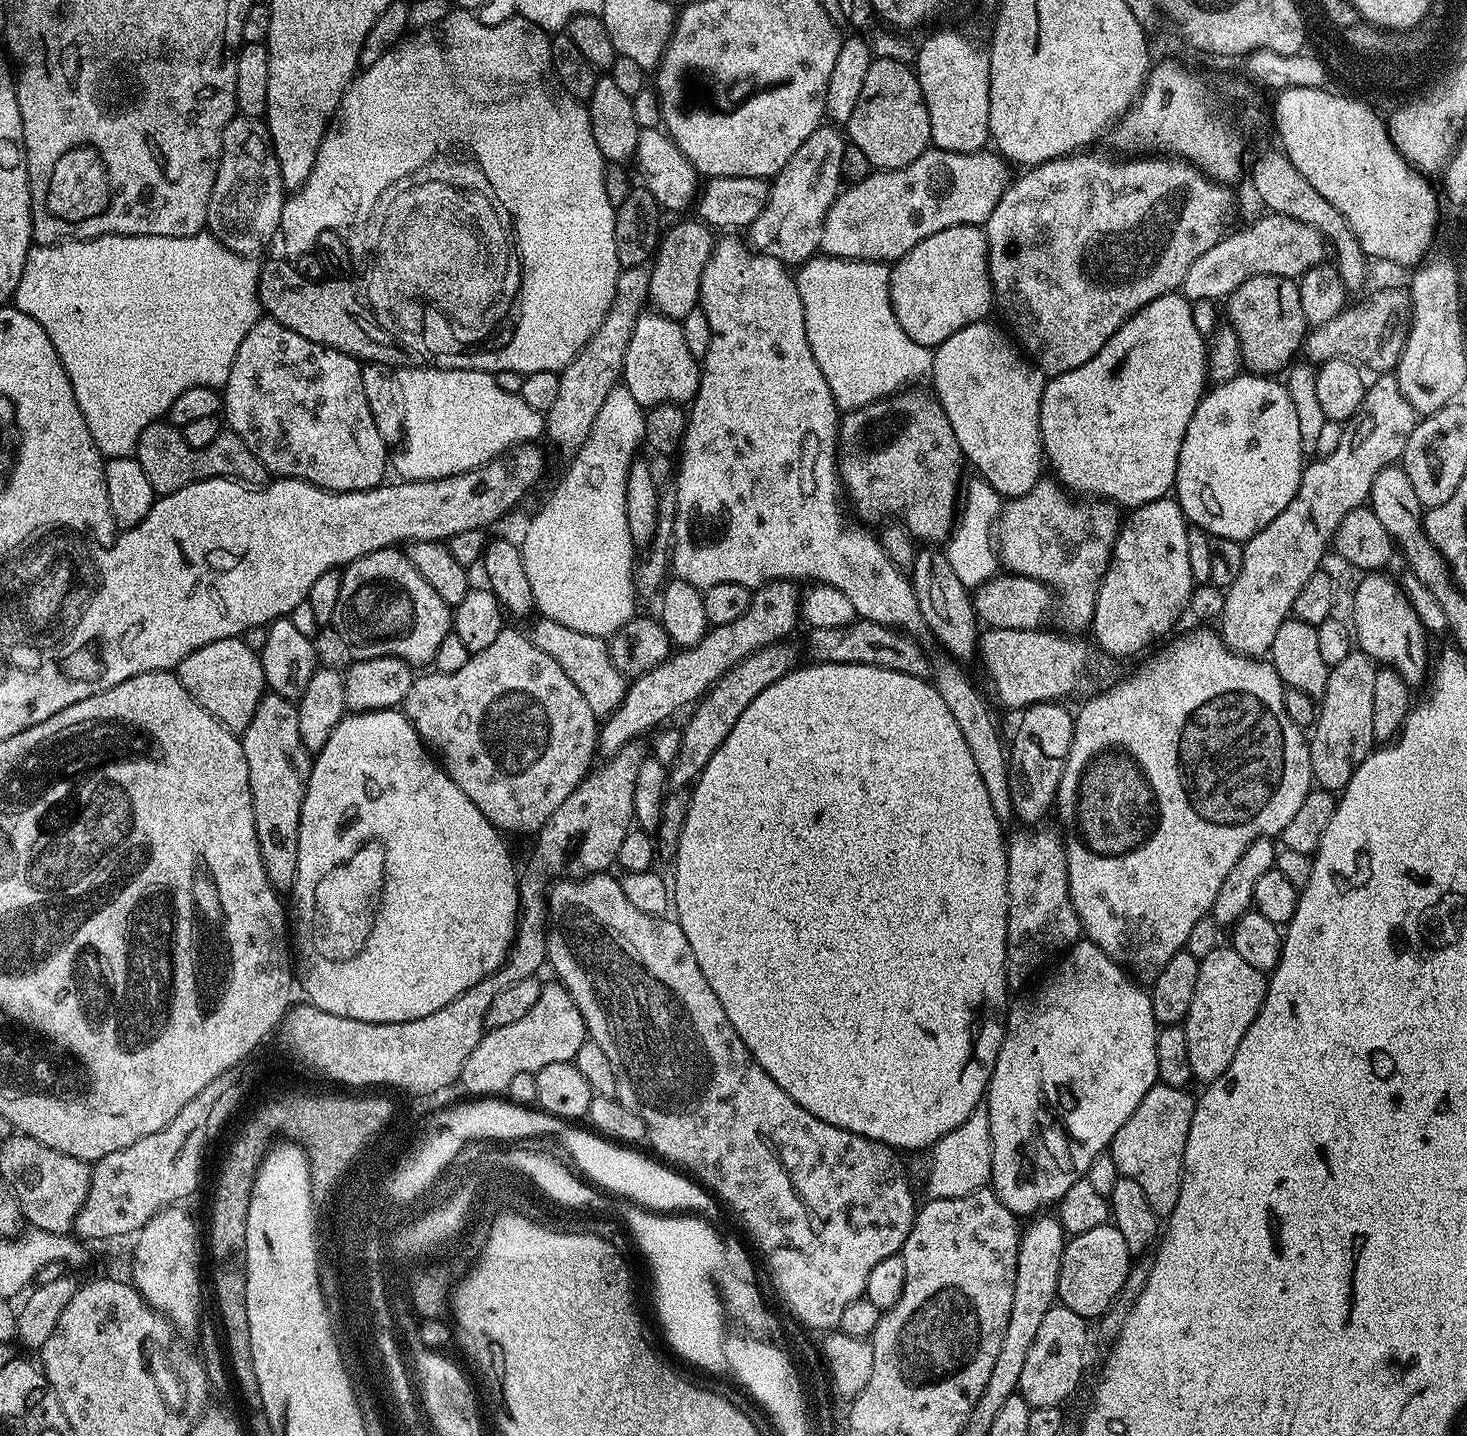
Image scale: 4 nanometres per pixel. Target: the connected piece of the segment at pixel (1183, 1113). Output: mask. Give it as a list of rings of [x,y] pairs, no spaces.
[[[1156,1083],[1138,1102],[1138,1110],[1114,1134],[1110,1151],[1114,1166],[1118,1166],[1121,1176],[1134,1178],[1146,1193],[1154,1214],[1161,1218],[1171,1216],[1174,1206],[1178,1206],[1180,1183],[1184,1173],[1184,1151],[1186,1138],[1190,1134],[1190,1122],[1194,1118],[1197,1097],[1191,1096],[1188,1088],[1175,1088]]]

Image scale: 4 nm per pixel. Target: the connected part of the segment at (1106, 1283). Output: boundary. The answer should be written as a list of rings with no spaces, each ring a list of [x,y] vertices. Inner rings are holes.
[[[1109,1222],[1071,1237],[1065,1243],[1062,1266],[1058,1270],[1059,1303],[1085,1318],[1102,1315],[1115,1302],[1116,1295],[1124,1292],[1129,1267],[1130,1253],[1115,1224]]]

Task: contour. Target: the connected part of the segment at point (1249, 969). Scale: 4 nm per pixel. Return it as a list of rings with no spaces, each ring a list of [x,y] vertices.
[[[1231,946],[1212,948],[1205,956],[1199,957],[1200,973],[1194,986],[1194,1002],[1190,1002],[1188,1017],[1182,1025],[1186,1034],[1186,1050],[1190,1053],[1190,1070],[1197,1081],[1211,1082],[1217,1080],[1230,1066],[1234,1058],[1234,1050],[1238,1050],[1238,1042],[1250,1030],[1254,1018],[1258,1018],[1260,1008],[1264,1005],[1264,995],[1268,993],[1268,980],[1265,973],[1254,970],[1250,962],[1244,961]]]

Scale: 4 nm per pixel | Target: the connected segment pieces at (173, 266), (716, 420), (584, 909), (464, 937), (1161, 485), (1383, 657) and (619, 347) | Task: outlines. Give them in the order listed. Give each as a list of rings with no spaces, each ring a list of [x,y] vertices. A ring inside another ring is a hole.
[[[207,231],[186,238],[96,236],[92,240],[64,240],[59,244],[41,244],[28,249],[26,266],[22,266],[22,282],[18,282],[18,290],[14,297],[14,307],[22,310],[22,314],[30,314],[30,318],[34,318],[34,322],[38,322],[42,330],[46,330],[46,338],[54,342],[54,350],[58,350],[58,358],[70,378],[78,410],[82,410],[82,418],[86,418],[90,438],[94,438],[101,456],[132,456],[136,450],[138,434],[142,434],[146,426],[167,417],[174,398],[178,398],[182,390],[190,390],[194,386],[219,389],[230,378],[234,354],[238,354],[242,338],[250,334],[250,330],[262,316],[258,298],[260,264],[254,261],[252,256],[240,256],[237,252],[222,246],[222,242],[218,242]]]
[[[724,234],[724,236],[715,241],[712,246],[712,253],[706,262],[706,266],[702,270],[702,286],[700,287],[700,303],[698,307],[706,314],[706,319],[710,322],[710,350],[702,358],[702,371],[700,374],[700,388],[696,392],[695,400],[691,401],[690,411],[686,416],[686,427],[684,430],[684,443],[682,451],[678,456],[678,471],[674,476],[674,487],[676,489],[676,534],[672,541],[672,551],[670,553],[670,568],[679,579],[690,582],[698,590],[709,588],[710,586],[718,586],[718,582],[738,582],[742,586],[751,588],[763,588],[766,584],[771,584],[773,580],[791,580],[793,582],[801,582],[800,580],[812,580],[808,582],[819,582],[821,584],[829,584],[834,586],[834,590],[842,590],[842,594],[846,594],[846,598],[850,598],[850,603],[854,606],[857,617],[861,620],[869,620],[870,622],[878,622],[887,628],[899,628],[902,632],[909,634],[920,634],[925,631],[924,619],[922,618],[922,610],[918,610],[918,598],[912,589],[911,579],[902,571],[901,568],[894,562],[890,562],[890,558],[886,558],[886,550],[882,550],[877,533],[867,532],[865,525],[860,522],[856,524],[848,524],[844,528],[844,508],[840,505],[840,496],[842,497],[842,485],[840,482],[840,474],[836,466],[836,445],[840,434],[840,417],[834,398],[830,394],[830,386],[826,386],[826,378],[822,378],[822,370],[818,370],[818,362],[814,362],[814,350],[810,350],[810,342],[806,338],[806,318],[802,310],[802,298],[798,294],[798,286],[796,285],[793,273],[780,260],[775,260],[773,256],[764,256],[760,252],[753,250],[743,239],[740,240],[739,235]]]
[[[596,872],[592,876],[583,878],[561,878],[549,887],[548,890],[548,964],[550,968],[556,971],[555,979],[564,985],[564,989],[574,998],[574,1004],[578,1006],[578,1010],[584,1019],[584,1025],[588,1031],[588,1039],[598,1042],[598,1046],[602,1046],[602,1051],[606,1054],[606,1058],[610,1058],[610,1064],[614,1066],[614,1076],[616,1078],[616,1099],[622,1102],[622,1106],[626,1106],[630,1110],[634,1110],[634,1114],[638,1114],[638,1118],[642,1118],[642,1122],[648,1131],[646,1140],[647,1143],[652,1143],[652,1148],[657,1157],[661,1161],[667,1162],[669,1165],[675,1166],[677,1169],[683,1170],[685,1173],[691,1174],[700,1184],[715,1194],[720,1200],[730,1199],[744,1212],[745,1219],[748,1220],[749,1228],[756,1233],[756,1238],[763,1244],[764,1251],[772,1260],[773,1269],[780,1277],[779,1286],[784,1288],[784,1296],[788,1296],[791,1303],[788,1308],[791,1315],[797,1321],[799,1319],[808,1328],[824,1328],[823,1330],[832,1330],[837,1327],[842,1318],[842,1310],[846,1310],[846,1306],[850,1306],[850,1302],[861,1299],[866,1290],[866,1278],[870,1278],[870,1270],[874,1270],[874,1266],[878,1266],[878,1262],[882,1262],[882,1258],[890,1258],[897,1255],[903,1249],[906,1238],[910,1234],[912,1224],[916,1220],[918,1211],[918,1200],[912,1197],[912,1188],[908,1185],[908,1176],[904,1173],[904,1164],[900,1161],[901,1153],[897,1149],[892,1148],[889,1144],[883,1144],[877,1140],[866,1138],[862,1134],[854,1134],[850,1130],[842,1130],[838,1126],[834,1126],[830,1122],[822,1122],[822,1118],[814,1118],[814,1114],[810,1114],[810,1110],[806,1110],[802,1106],[798,1106],[798,1102],[794,1102],[794,1098],[790,1098],[790,1094],[786,1094],[786,1090],[782,1090],[782,1086],[778,1086],[778,1082],[774,1082],[774,1078],[770,1078],[770,1074],[766,1074],[766,1070],[762,1070],[762,1066],[752,1057],[752,1052],[746,1046],[746,1042],[742,1042],[742,1038],[738,1038],[738,1030],[734,1030],[734,1026],[730,1026],[730,1018],[726,1018],[726,1010],[722,1010],[722,1002],[718,1002],[718,994],[714,994],[714,990],[710,990],[710,982],[706,982],[706,974],[702,974],[702,966],[698,966],[698,958],[694,958],[694,950],[690,950],[690,942],[686,942],[686,934],[682,934],[682,926],[675,919],[665,918],[663,915],[652,916],[649,913],[643,913],[638,910],[633,903],[628,902],[623,893],[622,886],[616,876],[608,872]]]
[[[379,708],[373,712],[353,712],[345,715],[342,722],[338,722],[338,726],[334,730],[334,734],[330,734],[330,742],[326,742],[326,746],[322,746],[322,750],[315,753],[312,762],[312,773],[308,776],[308,785],[304,791],[304,801],[302,802],[302,818],[300,819],[300,829],[298,830],[298,870],[296,871],[296,883],[292,885],[291,895],[296,895],[296,928],[294,924],[294,948],[300,951],[300,960],[298,956],[298,980],[304,983],[304,992],[307,1003],[312,1004],[318,1010],[326,1010],[326,1014],[338,1014],[342,1018],[354,1018],[362,1022],[374,1022],[375,1024],[397,1024],[398,1022],[410,1022],[418,1018],[426,1018],[426,1014],[434,1014],[434,1010],[442,1010],[442,1006],[446,1006],[450,1002],[454,1002],[454,998],[458,998],[458,994],[462,994],[466,990],[470,990],[470,986],[474,986],[481,980],[483,976],[489,976],[492,972],[497,972],[500,965],[508,958],[508,953],[512,947],[512,939],[516,936],[516,925],[520,915],[520,885],[518,883],[518,868],[512,865],[512,856],[508,853],[508,848],[504,845],[505,837],[500,829],[495,828],[492,823],[482,814],[482,810],[478,810],[478,806],[474,806],[474,802],[470,802],[470,798],[466,798],[466,794],[462,794],[462,790],[458,790],[455,782],[448,777],[448,773],[438,763],[437,757],[433,755],[422,737],[418,734],[418,730],[414,730],[414,726],[404,715],[403,711],[395,708]]]
[[[1179,291],[1154,298],[1154,302],[1122,322],[1090,362],[1053,375],[1045,383],[1040,403],[1040,438],[1047,463],[1052,463],[1056,471],[1055,479],[1069,493],[1111,500],[1131,510],[1163,500],[1173,491],[1184,435],[1209,383],[1206,336],[1200,333],[1192,308],[1193,301]]]
[[[1368,574],[1363,577],[1364,581],[1356,588],[1356,593],[1352,596],[1352,616],[1350,624],[1354,629],[1354,640],[1359,651],[1364,652],[1377,665],[1387,666],[1397,672],[1398,675],[1410,686],[1425,683],[1430,672],[1430,656],[1428,660],[1428,638],[1429,633],[1425,631],[1414,606],[1408,598],[1408,594],[1403,591],[1395,579],[1384,576],[1388,574]]]
[[[647,267],[623,269],[616,283],[616,297],[602,326],[560,373],[558,395],[554,397],[554,406],[550,406],[546,413],[546,440],[565,458],[575,456],[576,451],[586,442],[602,410],[602,402],[606,402],[610,390],[621,383],[626,346],[630,346],[630,334],[634,334],[634,326],[649,303],[649,290],[650,271]]]

